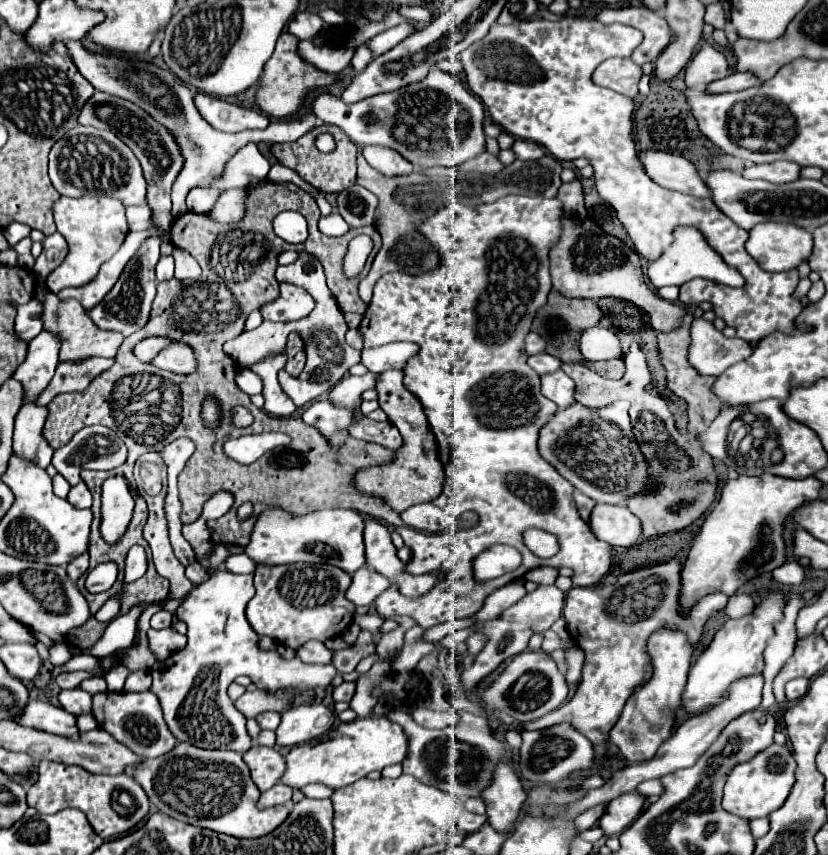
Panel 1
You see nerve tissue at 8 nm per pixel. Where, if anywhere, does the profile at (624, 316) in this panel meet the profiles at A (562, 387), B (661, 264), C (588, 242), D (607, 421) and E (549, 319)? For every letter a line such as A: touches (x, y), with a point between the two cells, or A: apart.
A: apart
B: apart
C: touches (631, 303)
D: apart
E: touches (601, 311)

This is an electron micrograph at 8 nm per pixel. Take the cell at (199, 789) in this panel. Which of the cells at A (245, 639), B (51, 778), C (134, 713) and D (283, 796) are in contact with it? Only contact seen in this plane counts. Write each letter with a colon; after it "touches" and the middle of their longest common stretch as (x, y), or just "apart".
A: touches (209, 748)
B: touches (141, 787)
C: touches (163, 754)
D: touches (268, 807)

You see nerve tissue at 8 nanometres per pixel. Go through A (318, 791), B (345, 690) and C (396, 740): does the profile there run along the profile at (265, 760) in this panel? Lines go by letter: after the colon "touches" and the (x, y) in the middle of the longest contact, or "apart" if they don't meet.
A: apart
B: apart
C: touches (285, 768)

